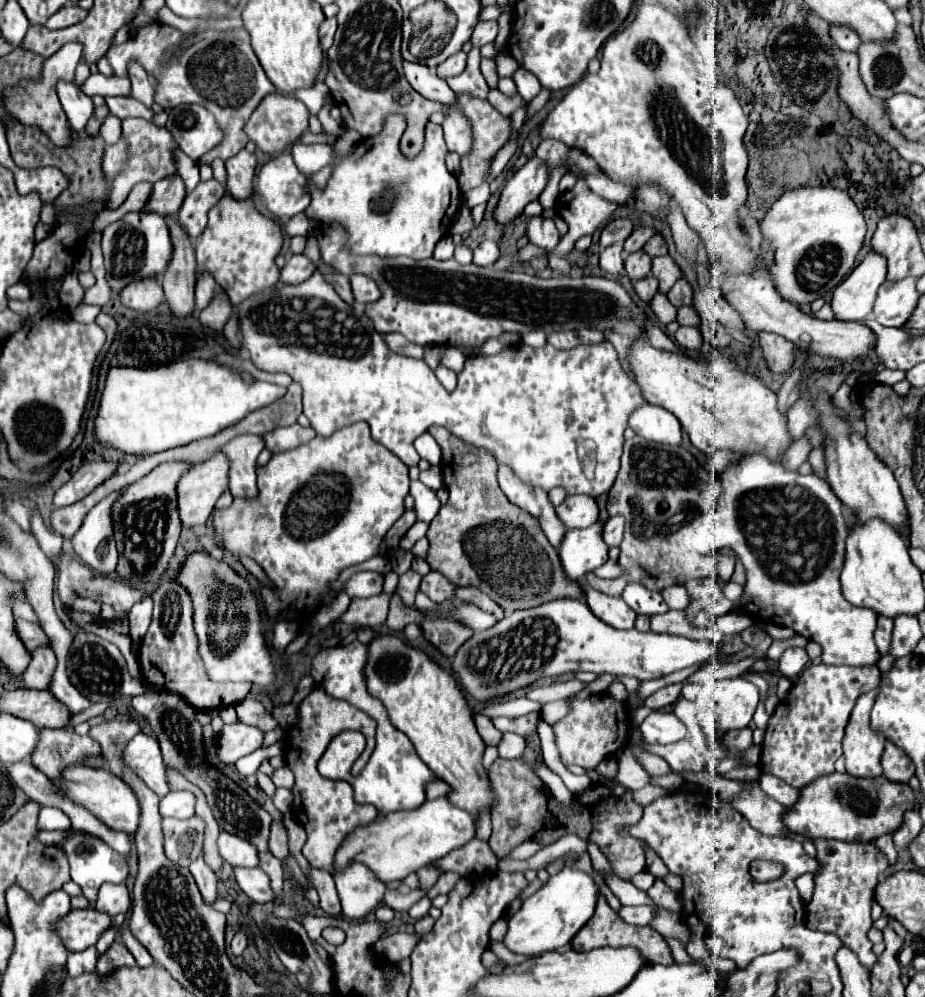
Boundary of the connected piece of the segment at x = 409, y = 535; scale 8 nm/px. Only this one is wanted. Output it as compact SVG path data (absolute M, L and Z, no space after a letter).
M416 522L416 524L406 532L406 536L400 540L400 548L410 550L420 538L426 536L426 532L428 532L428 524L426 524L426 522Z

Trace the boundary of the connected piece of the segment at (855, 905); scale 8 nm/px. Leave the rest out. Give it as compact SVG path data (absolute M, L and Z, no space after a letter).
M814 840L818 850L820 870L814 876L814 896L806 910L806 926L810 930L838 934L840 940L872 970L878 956L872 952L872 942L866 938L872 928L870 902L874 898L874 888L878 886L878 876L888 868L886 858L878 848L858 842L840 842L840 840Z

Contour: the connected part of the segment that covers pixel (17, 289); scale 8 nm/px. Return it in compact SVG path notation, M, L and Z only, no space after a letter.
M18 282L8 290L8 298L10 300L30 300L30 290L24 282Z

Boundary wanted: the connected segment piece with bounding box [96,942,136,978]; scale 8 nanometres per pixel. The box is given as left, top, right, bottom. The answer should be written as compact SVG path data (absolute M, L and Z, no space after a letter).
M114 942L110 946L110 950L104 956L98 958L96 972L102 978L106 978L106 976L110 976L112 972L116 972L122 966L136 966L136 960L134 960L134 956L130 954L130 950L122 942Z

